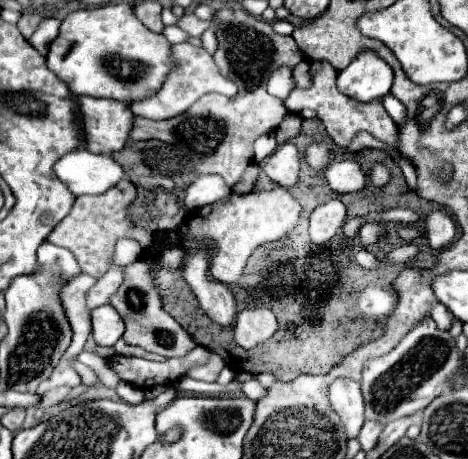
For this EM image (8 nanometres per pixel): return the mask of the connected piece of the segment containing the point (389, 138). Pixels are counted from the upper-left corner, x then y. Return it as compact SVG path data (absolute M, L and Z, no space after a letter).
M312 62L310 65L312 84L304 90L294 90L288 96L288 112L300 114L304 108L316 110L318 118L324 122L328 136L338 144L338 146L350 146L350 142L356 138L358 132L366 130L372 134L376 140L384 142L392 152L398 152L398 126L394 120L388 116L388 112L382 106L382 98L370 100L370 102L358 102L350 96L344 96L336 88L336 70L328 62Z

